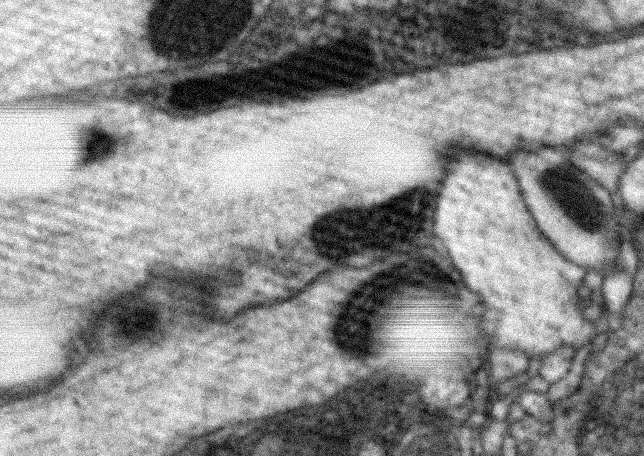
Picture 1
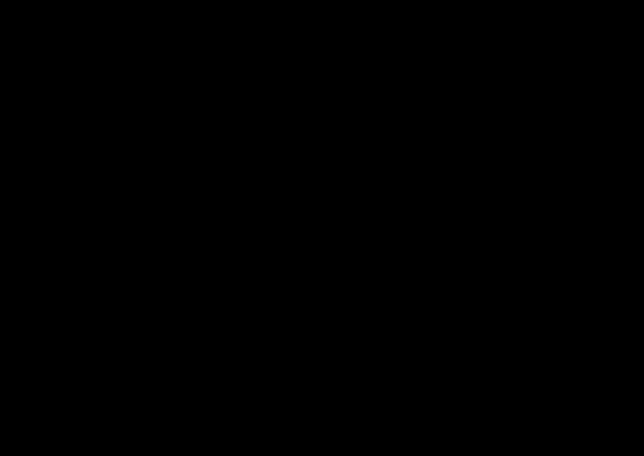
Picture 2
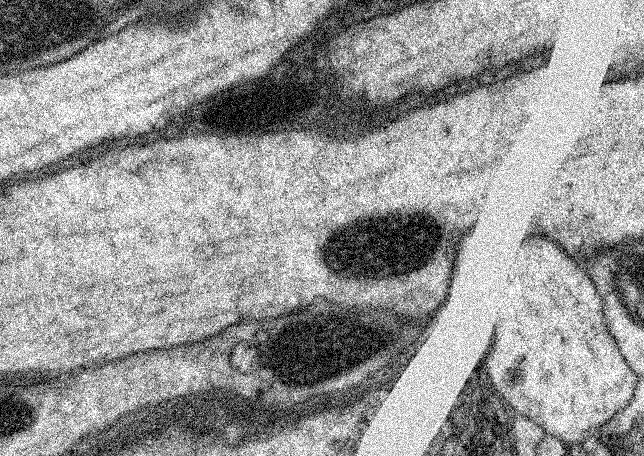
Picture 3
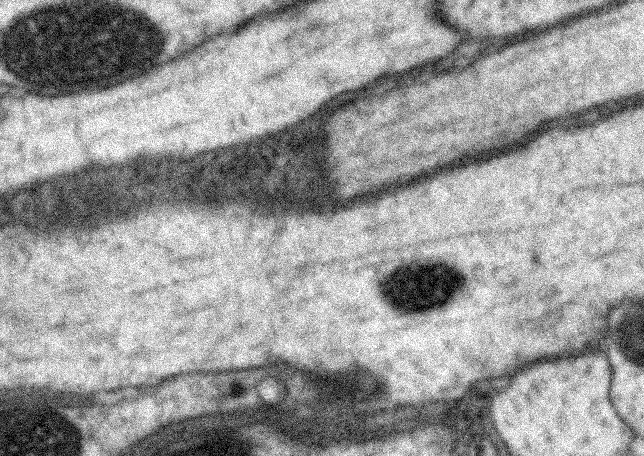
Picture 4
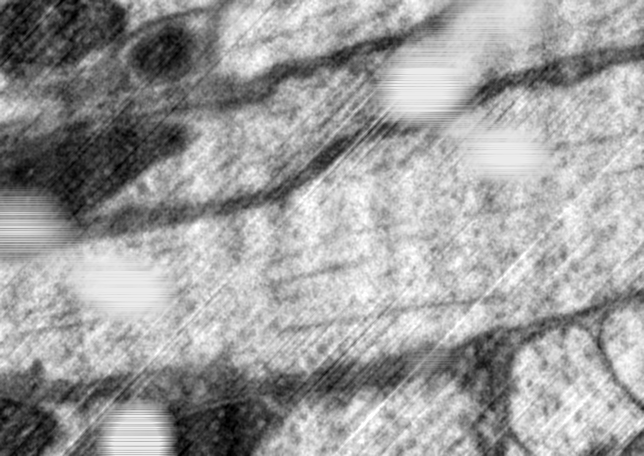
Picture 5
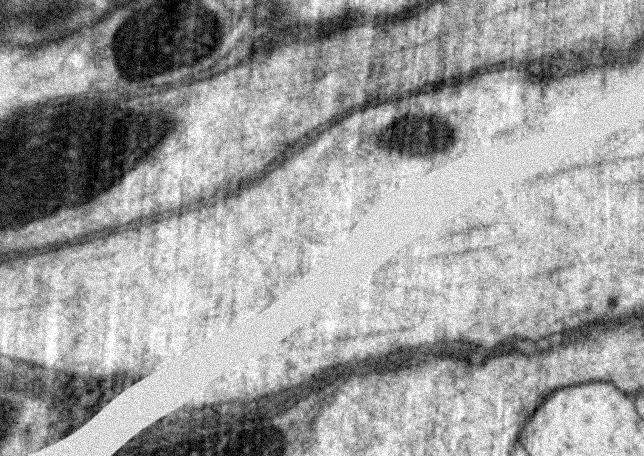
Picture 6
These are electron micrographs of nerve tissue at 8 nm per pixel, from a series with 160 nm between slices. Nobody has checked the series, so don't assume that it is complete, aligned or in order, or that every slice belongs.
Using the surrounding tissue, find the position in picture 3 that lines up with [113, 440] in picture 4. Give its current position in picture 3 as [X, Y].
[75, 411]

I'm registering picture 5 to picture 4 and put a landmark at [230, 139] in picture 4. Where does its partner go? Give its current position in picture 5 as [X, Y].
[200, 115]

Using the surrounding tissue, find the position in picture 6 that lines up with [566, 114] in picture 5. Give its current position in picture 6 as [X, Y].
[557, 99]

